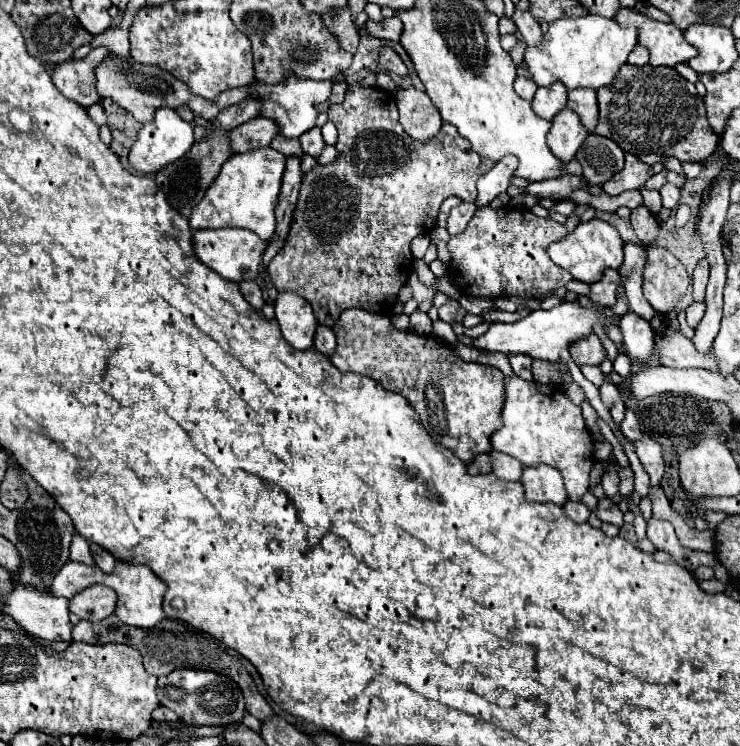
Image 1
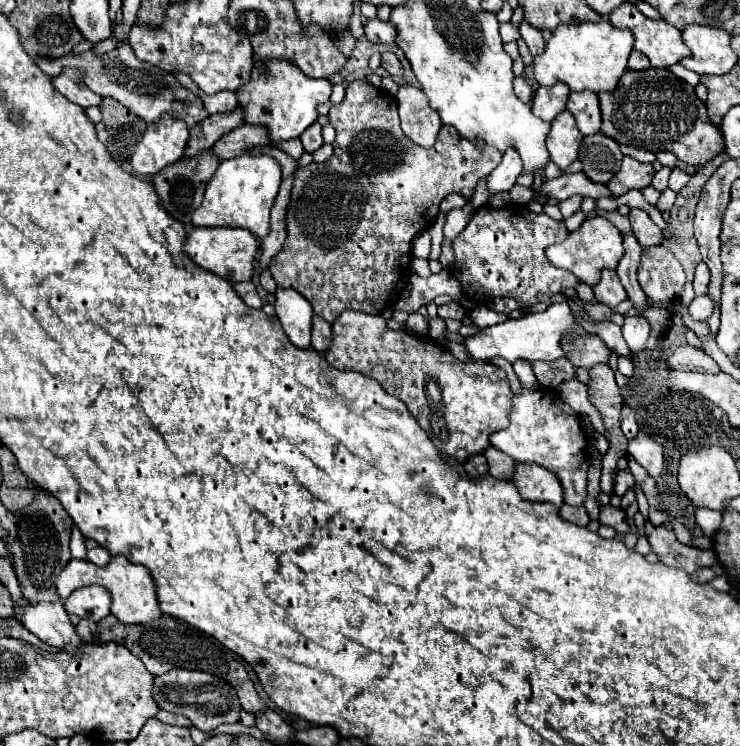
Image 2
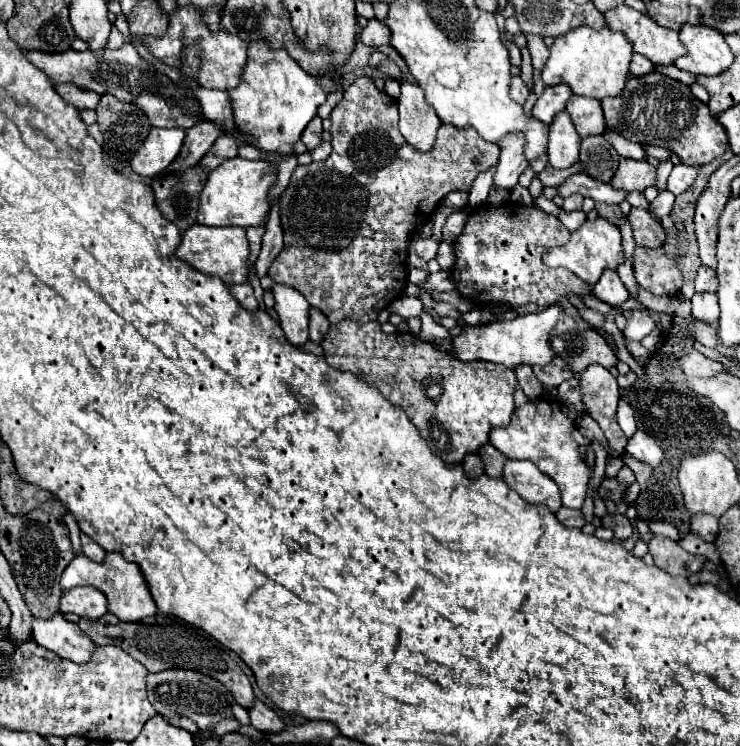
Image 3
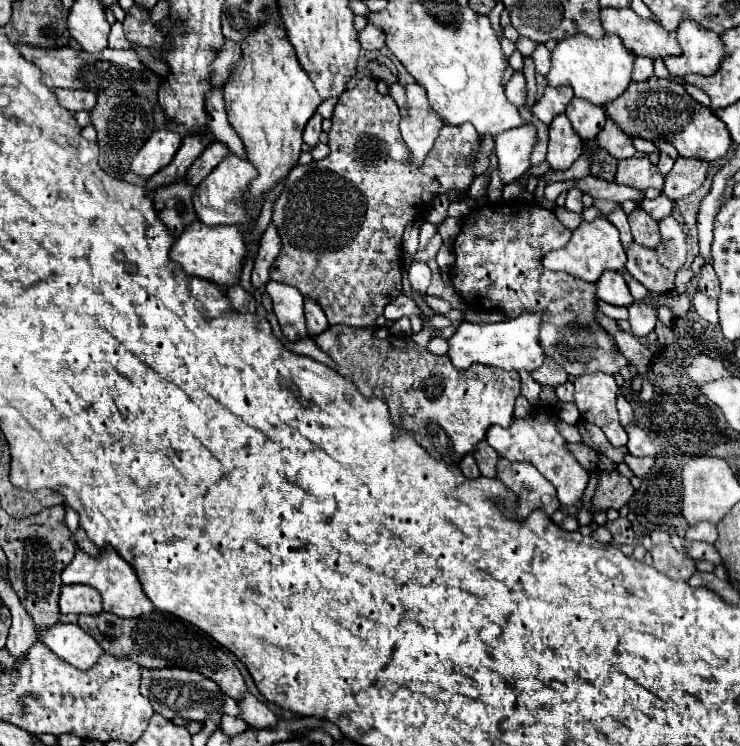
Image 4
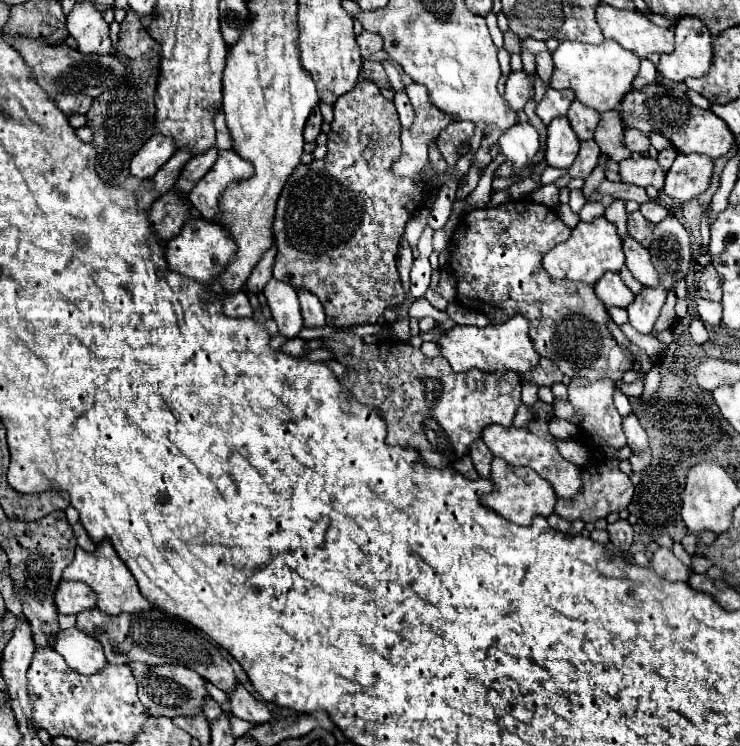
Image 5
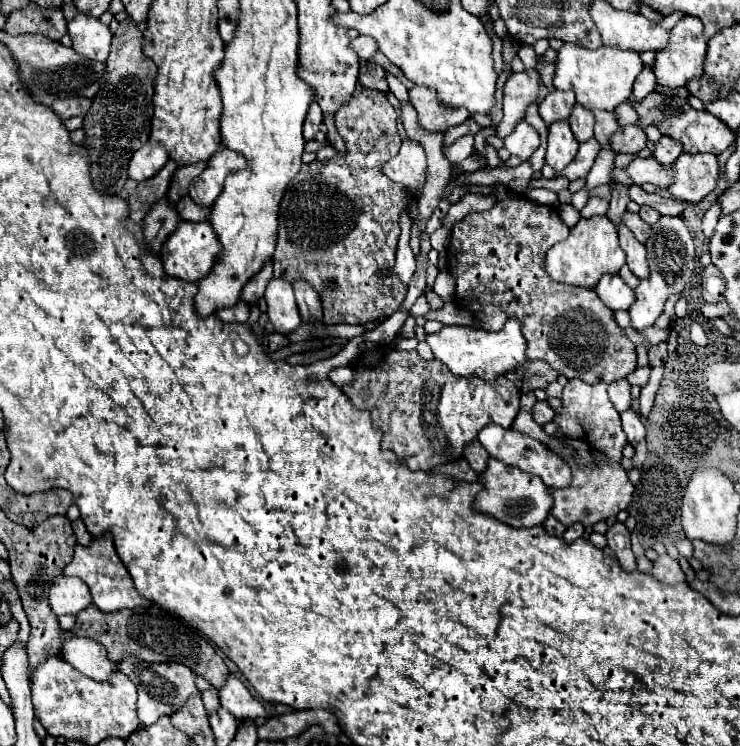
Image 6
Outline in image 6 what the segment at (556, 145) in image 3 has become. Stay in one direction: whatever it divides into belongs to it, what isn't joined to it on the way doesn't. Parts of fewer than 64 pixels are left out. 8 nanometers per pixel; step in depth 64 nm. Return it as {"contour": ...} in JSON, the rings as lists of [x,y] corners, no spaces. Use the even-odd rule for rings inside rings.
{"contour":[[[554,122],[548,128],[548,148],[546,148],[546,164],[550,164],[556,172],[564,170],[576,156],[578,142],[570,130],[568,122]]]}

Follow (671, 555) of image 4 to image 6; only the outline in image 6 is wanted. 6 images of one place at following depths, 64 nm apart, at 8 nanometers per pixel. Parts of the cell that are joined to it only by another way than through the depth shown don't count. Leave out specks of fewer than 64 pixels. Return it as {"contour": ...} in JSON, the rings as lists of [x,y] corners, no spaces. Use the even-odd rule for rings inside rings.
{"contour":[[[668,554],[658,556],[658,560],[654,562],[652,568],[652,576],[664,584],[680,584],[684,582],[684,572],[680,570],[678,562],[672,560]]]}

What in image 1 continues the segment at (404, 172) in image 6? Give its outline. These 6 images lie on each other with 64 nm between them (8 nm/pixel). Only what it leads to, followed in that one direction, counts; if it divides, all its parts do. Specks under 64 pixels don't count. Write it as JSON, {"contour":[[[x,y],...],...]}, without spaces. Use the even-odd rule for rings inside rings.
{"contour":[[[414,86],[402,88],[396,94],[396,106],[400,110],[400,124],[408,136],[418,142],[430,142],[442,126],[442,118],[426,92]]]}

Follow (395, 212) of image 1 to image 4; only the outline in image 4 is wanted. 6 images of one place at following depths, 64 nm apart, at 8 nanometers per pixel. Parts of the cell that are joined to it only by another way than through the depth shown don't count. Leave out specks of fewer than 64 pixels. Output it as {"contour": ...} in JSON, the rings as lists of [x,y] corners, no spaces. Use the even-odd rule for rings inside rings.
{"contour":[[[364,76],[362,80],[358,80],[358,84],[354,88],[348,88],[346,92],[342,92],[342,96],[338,98],[338,104],[334,108],[334,116],[332,116],[332,130],[330,130],[330,140],[328,140],[328,146],[330,146],[330,154],[324,158],[324,160],[314,160],[310,162],[308,166],[302,166],[298,164],[296,168],[292,168],[292,172],[288,174],[286,182],[284,182],[284,190],[280,192],[280,196],[276,198],[274,202],[274,210],[272,210],[272,224],[276,226],[278,234],[280,234],[280,240],[282,240],[282,254],[274,260],[272,264],[272,270],[270,270],[270,278],[276,280],[276,282],[284,282],[284,284],[290,284],[294,288],[300,290],[300,294],[304,296],[312,296],[324,310],[326,318],[328,318],[328,324],[334,326],[334,324],[344,324],[344,326],[352,326],[352,328],[364,328],[364,326],[374,326],[376,324],[376,318],[382,316],[384,312],[384,306],[394,302],[400,294],[402,294],[402,234],[404,234],[404,228],[408,224],[414,224],[418,220],[422,220],[426,208],[444,192],[450,192],[450,190],[456,190],[456,192],[466,192],[474,180],[474,174],[472,174],[472,164],[466,162],[470,158],[470,154],[478,152],[478,132],[472,124],[462,124],[462,126],[444,126],[440,130],[440,136],[436,138],[434,142],[434,148],[430,150],[428,154],[428,160],[424,160],[422,166],[412,166],[408,164],[408,150],[404,148],[404,142],[402,142],[402,136],[400,136],[400,130],[398,130],[398,124],[400,124],[400,112],[398,112],[398,106],[396,102],[392,100],[392,96],[382,96],[378,90],[376,90],[376,80],[372,76]]]}

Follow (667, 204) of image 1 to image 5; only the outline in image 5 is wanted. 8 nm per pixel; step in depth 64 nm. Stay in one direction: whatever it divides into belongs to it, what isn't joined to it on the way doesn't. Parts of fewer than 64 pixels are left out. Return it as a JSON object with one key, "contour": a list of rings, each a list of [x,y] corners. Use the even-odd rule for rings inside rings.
{"contour":[[[648,202],[648,204],[642,204],[640,206],[640,212],[646,220],[650,220],[652,224],[658,224],[664,216],[668,216],[668,210],[664,206],[658,206],[654,202]]]}

